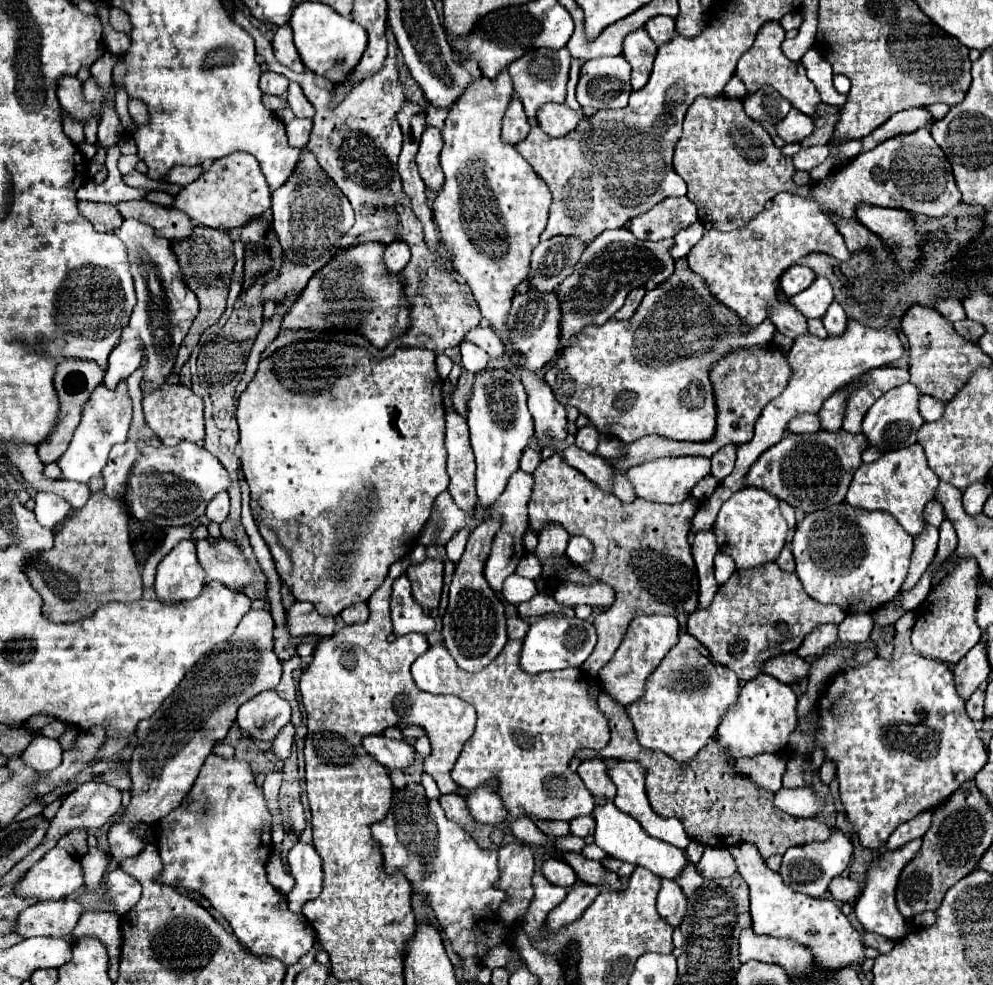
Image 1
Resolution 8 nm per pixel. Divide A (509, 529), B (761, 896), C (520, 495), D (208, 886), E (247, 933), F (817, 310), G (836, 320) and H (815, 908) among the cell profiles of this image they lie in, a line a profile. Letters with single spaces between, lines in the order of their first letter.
A C
B H
D E
F
G

